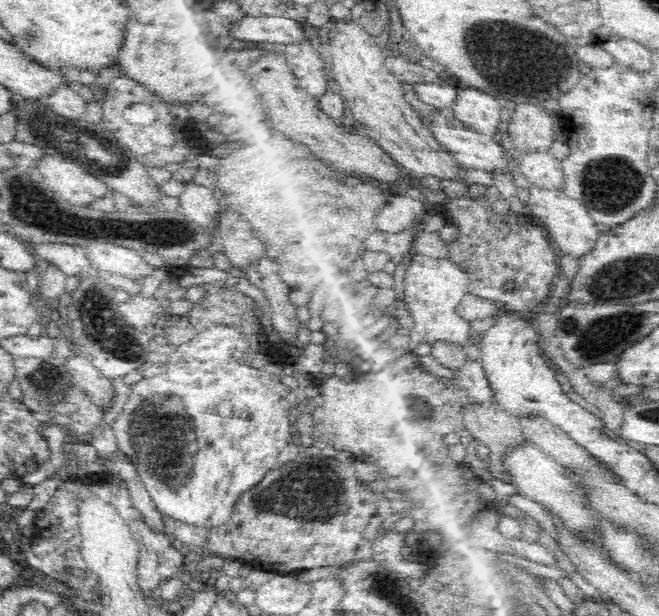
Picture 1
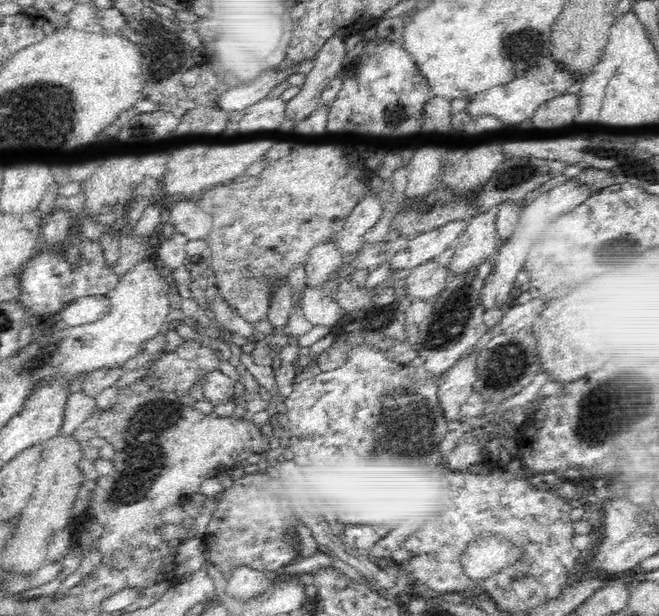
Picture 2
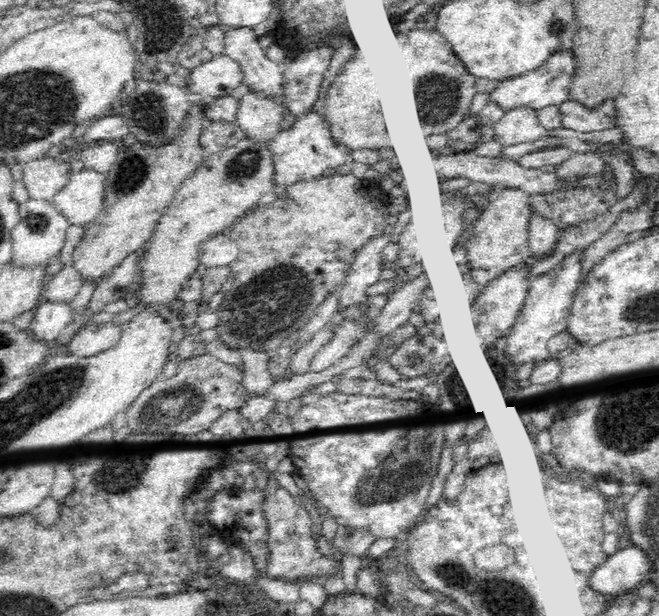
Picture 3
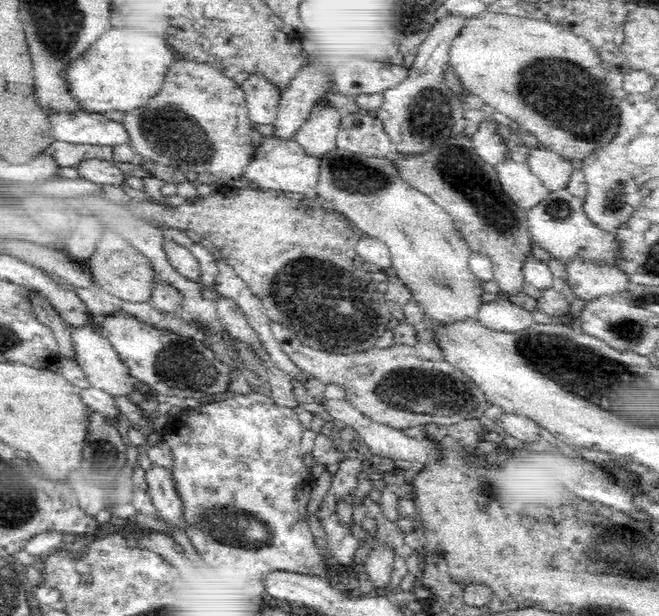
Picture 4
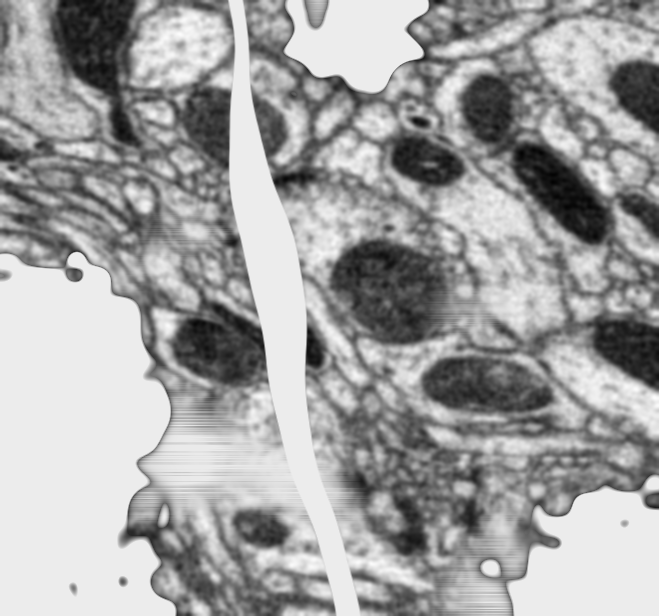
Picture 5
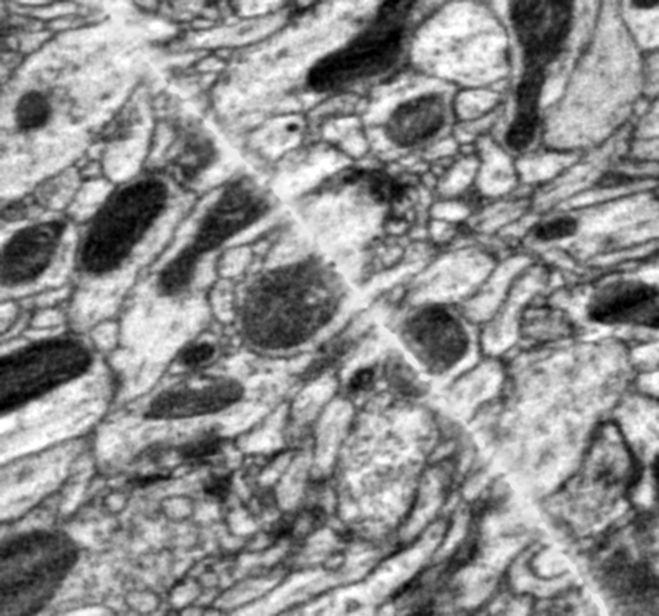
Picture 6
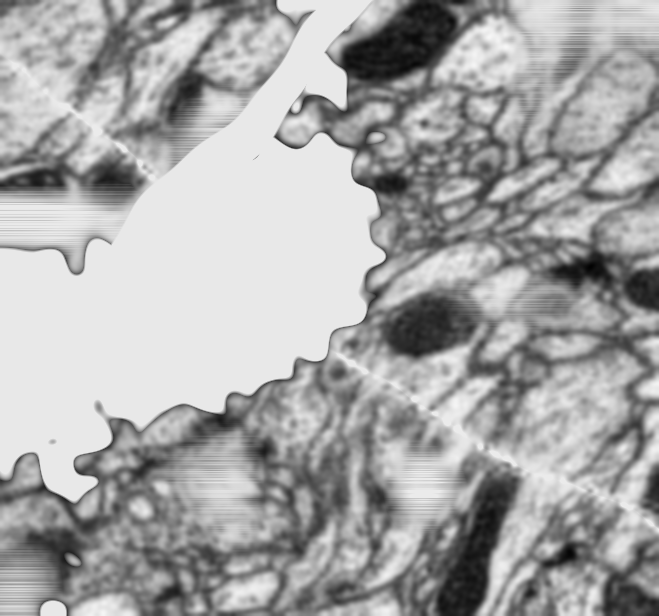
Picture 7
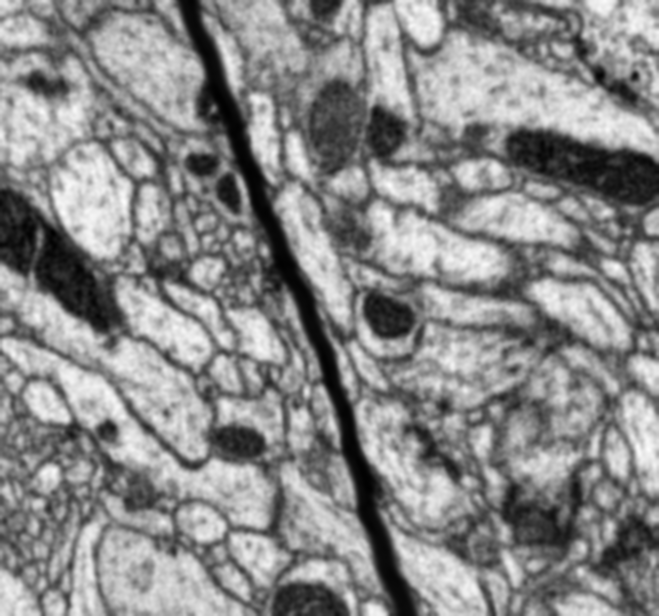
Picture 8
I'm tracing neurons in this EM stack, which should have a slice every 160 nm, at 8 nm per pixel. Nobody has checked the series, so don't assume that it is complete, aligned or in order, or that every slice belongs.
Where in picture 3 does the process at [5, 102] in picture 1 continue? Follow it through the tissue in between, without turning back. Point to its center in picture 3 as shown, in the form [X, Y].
[576, 116]

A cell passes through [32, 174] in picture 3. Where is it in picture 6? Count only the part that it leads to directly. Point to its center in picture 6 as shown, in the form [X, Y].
[58, 193]

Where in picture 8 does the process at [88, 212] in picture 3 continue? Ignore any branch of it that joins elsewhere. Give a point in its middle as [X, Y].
[258, 554]

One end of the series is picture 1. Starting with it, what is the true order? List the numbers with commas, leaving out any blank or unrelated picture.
1, 2, 3, 4, 5, 6, 7, 8

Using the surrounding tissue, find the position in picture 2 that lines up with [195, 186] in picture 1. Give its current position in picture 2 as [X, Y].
[372, 171]

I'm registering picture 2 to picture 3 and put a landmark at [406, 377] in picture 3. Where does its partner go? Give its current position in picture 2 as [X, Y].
[387, 345]

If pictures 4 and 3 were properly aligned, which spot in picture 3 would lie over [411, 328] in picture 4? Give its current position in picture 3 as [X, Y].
[181, 341]

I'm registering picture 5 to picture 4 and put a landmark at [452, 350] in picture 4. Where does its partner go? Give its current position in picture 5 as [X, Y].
[515, 335]

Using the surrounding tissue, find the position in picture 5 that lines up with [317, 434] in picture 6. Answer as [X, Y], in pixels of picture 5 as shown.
[363, 433]

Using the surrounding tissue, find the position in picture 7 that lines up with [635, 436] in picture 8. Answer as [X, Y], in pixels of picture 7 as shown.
[231, 591]

